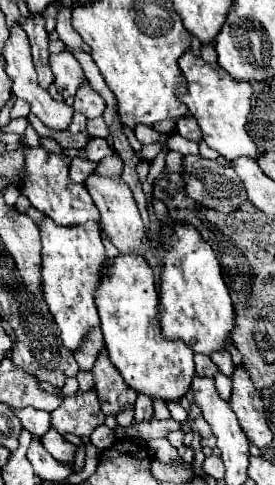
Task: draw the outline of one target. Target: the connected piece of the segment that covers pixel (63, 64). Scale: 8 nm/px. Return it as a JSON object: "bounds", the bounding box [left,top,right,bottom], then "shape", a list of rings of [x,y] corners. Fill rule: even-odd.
{"bounds":[50,52,86,98],"shape":[[[70,52],[52,54],[50,66],[52,66],[52,72],[56,76],[54,86],[64,98],[74,96],[76,90],[86,82],[86,76],[84,76],[84,70],[82,70],[80,62]]]}

